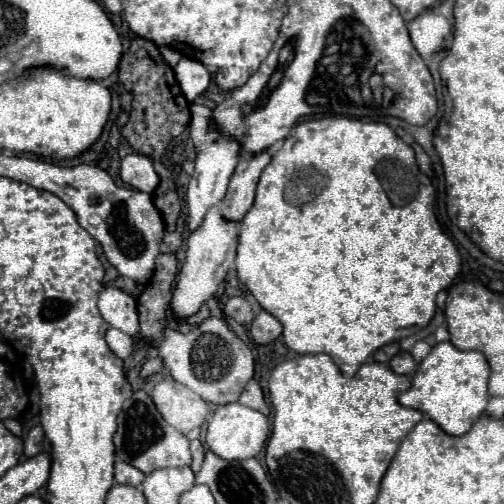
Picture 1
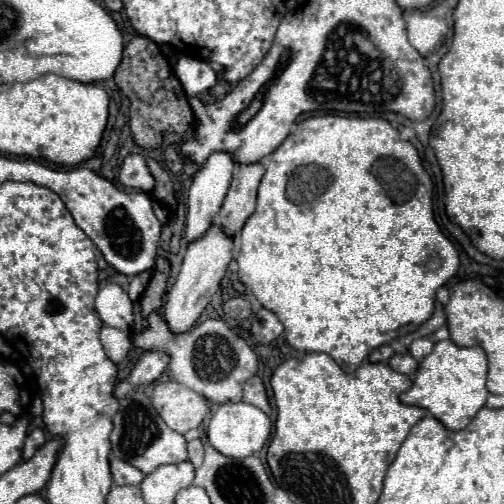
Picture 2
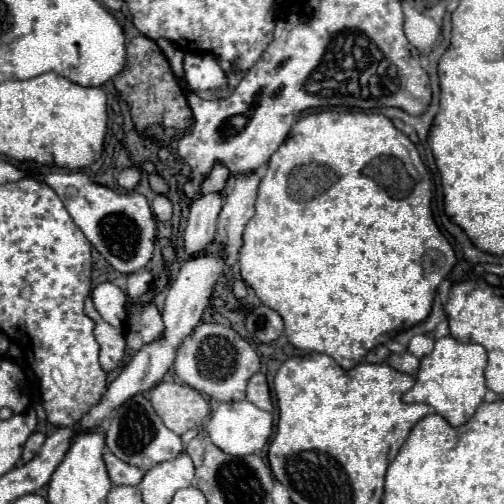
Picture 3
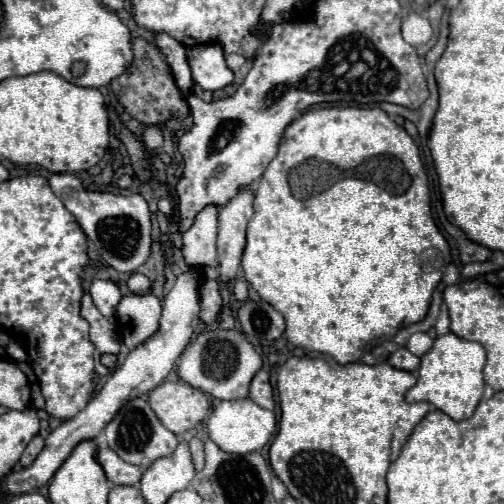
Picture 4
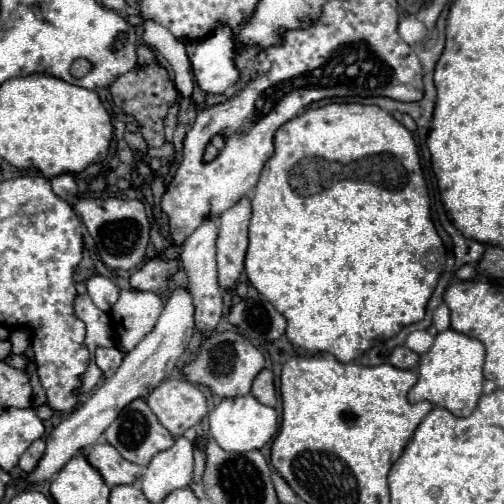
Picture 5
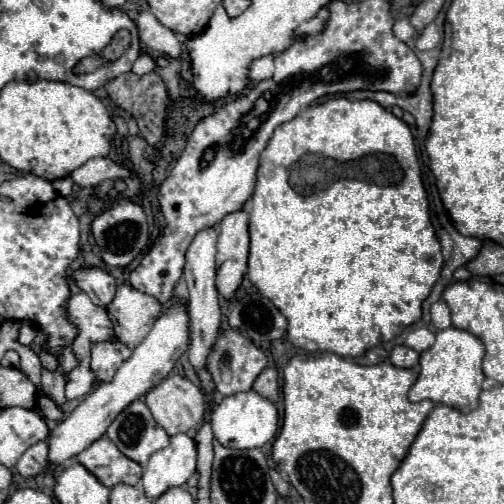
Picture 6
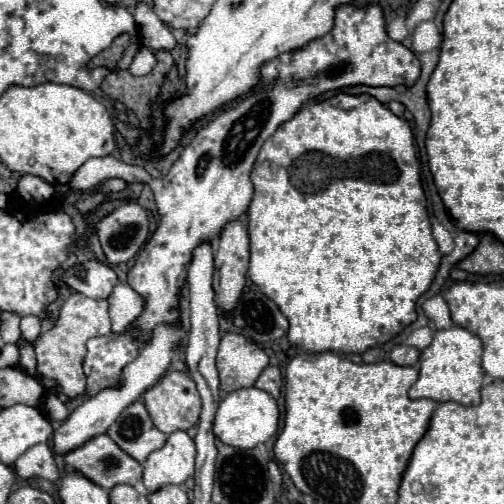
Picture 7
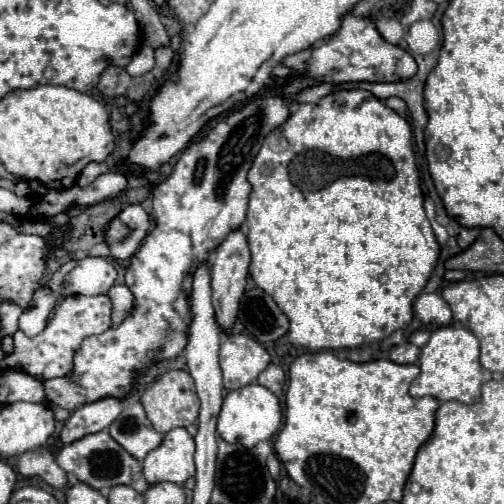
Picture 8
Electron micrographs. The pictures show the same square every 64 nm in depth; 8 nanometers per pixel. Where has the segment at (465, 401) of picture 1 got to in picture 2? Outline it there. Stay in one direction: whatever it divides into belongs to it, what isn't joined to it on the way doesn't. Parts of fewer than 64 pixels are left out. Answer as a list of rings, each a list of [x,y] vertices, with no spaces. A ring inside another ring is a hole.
[[[442,340],[434,346],[434,350],[420,362],[414,384],[408,392],[400,396],[402,404],[426,408],[436,420],[440,420],[448,430],[466,428],[480,408],[486,406],[488,390],[488,360],[480,346],[462,348],[450,340]]]

